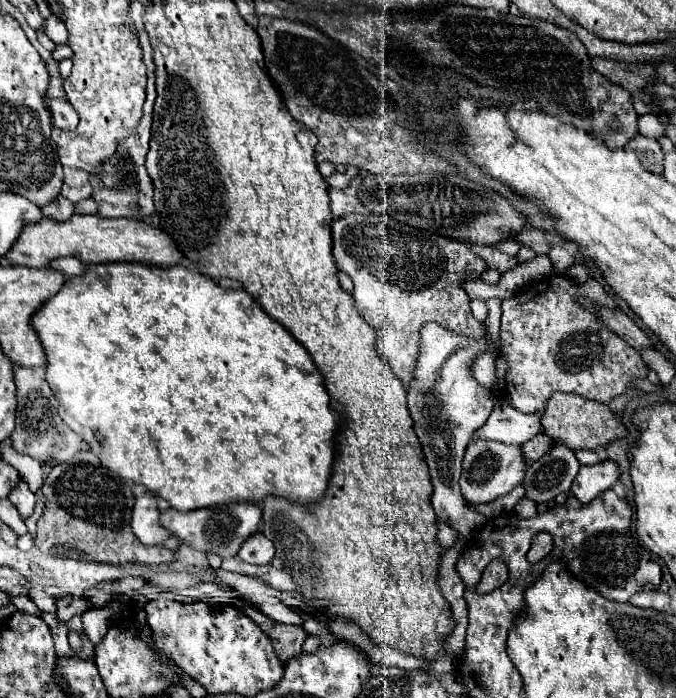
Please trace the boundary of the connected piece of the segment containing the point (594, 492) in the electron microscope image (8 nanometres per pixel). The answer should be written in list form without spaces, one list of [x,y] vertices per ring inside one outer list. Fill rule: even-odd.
[[[602,461],[592,467],[580,467],[578,475],[572,481],[572,493],[578,501],[590,503],[594,497],[602,495],[614,483],[618,483],[620,471],[614,461]]]

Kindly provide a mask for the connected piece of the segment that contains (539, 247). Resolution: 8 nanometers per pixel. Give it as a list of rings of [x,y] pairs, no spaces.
[[[528,227],[524,229],[520,235],[516,235],[516,239],[520,239],[526,247],[534,249],[536,253],[550,253],[550,241],[546,237],[546,231],[544,229],[534,229],[534,227]]]

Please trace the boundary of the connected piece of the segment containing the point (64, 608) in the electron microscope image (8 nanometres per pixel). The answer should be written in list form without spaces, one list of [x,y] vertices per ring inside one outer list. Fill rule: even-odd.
[[[66,595],[66,597],[60,597],[58,599],[58,609],[56,609],[56,617],[60,621],[68,621],[70,617],[74,615],[82,615],[86,609],[90,609],[90,601],[84,595],[80,597],[74,597],[74,595]]]

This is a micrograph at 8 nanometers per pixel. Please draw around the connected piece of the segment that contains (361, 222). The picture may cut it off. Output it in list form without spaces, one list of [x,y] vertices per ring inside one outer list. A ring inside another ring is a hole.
[[[348,213],[332,221],[332,255],[336,259],[338,271],[350,275],[354,281],[354,305],[362,319],[366,319],[376,329],[378,353],[392,367],[394,375],[402,379],[404,387],[408,387],[412,381],[412,367],[416,365],[418,357],[418,331],[426,321],[442,323],[446,329],[464,333],[468,337],[482,333],[484,325],[472,317],[470,299],[460,283],[464,277],[478,277],[482,269],[486,269],[486,263],[466,243],[452,241],[418,227],[414,229],[412,225],[398,223],[386,215]]]

